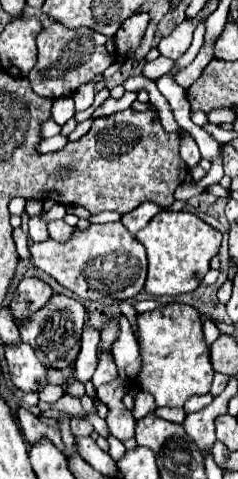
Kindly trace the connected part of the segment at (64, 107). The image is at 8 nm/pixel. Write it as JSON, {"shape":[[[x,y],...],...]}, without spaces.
{"shape":[[[59,98],[53,102],[53,108],[51,108],[51,118],[63,126],[67,120],[71,120],[75,114],[75,106],[73,106],[73,98]]]}

